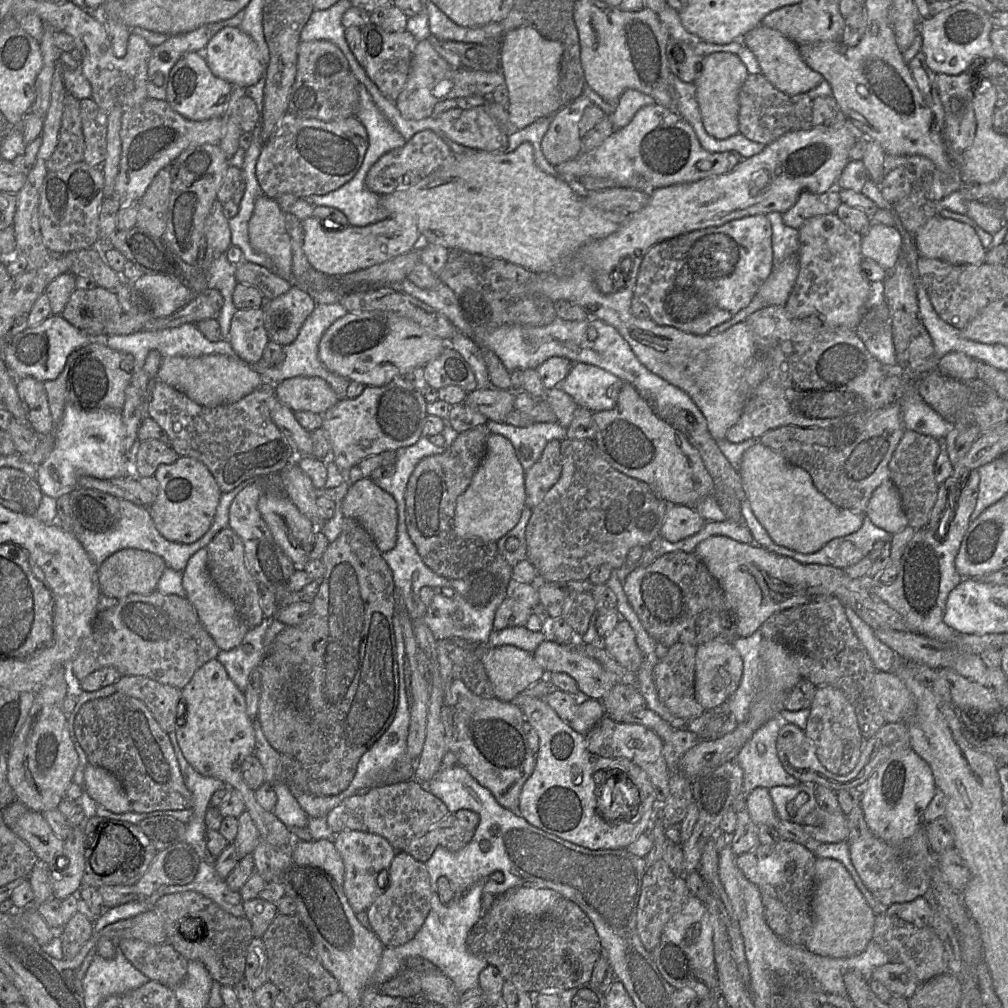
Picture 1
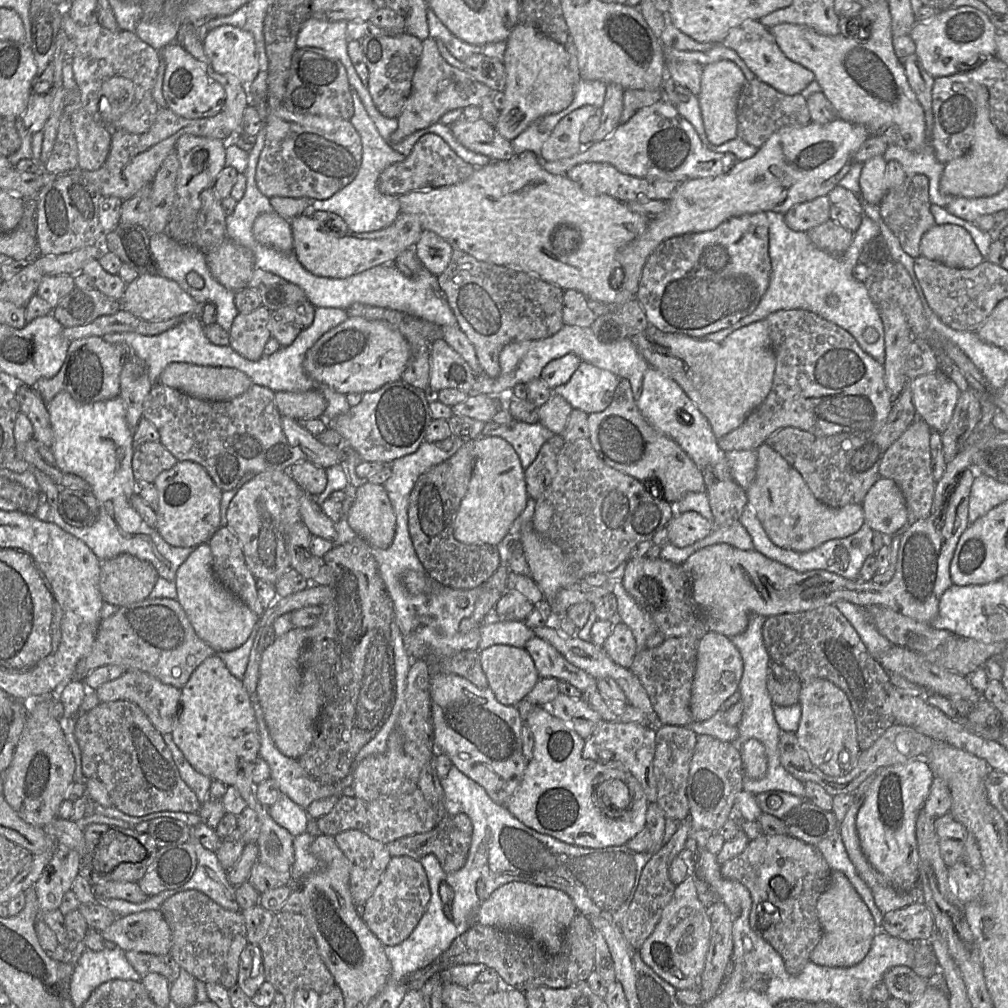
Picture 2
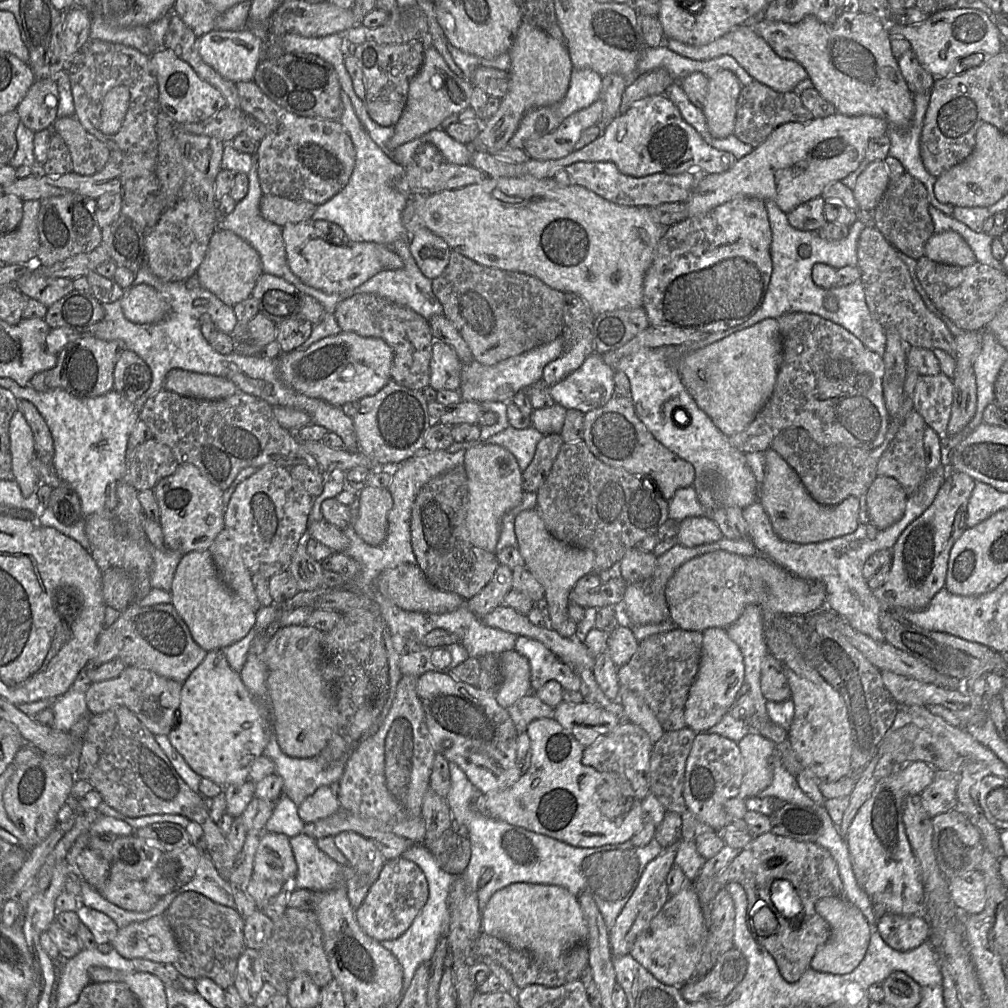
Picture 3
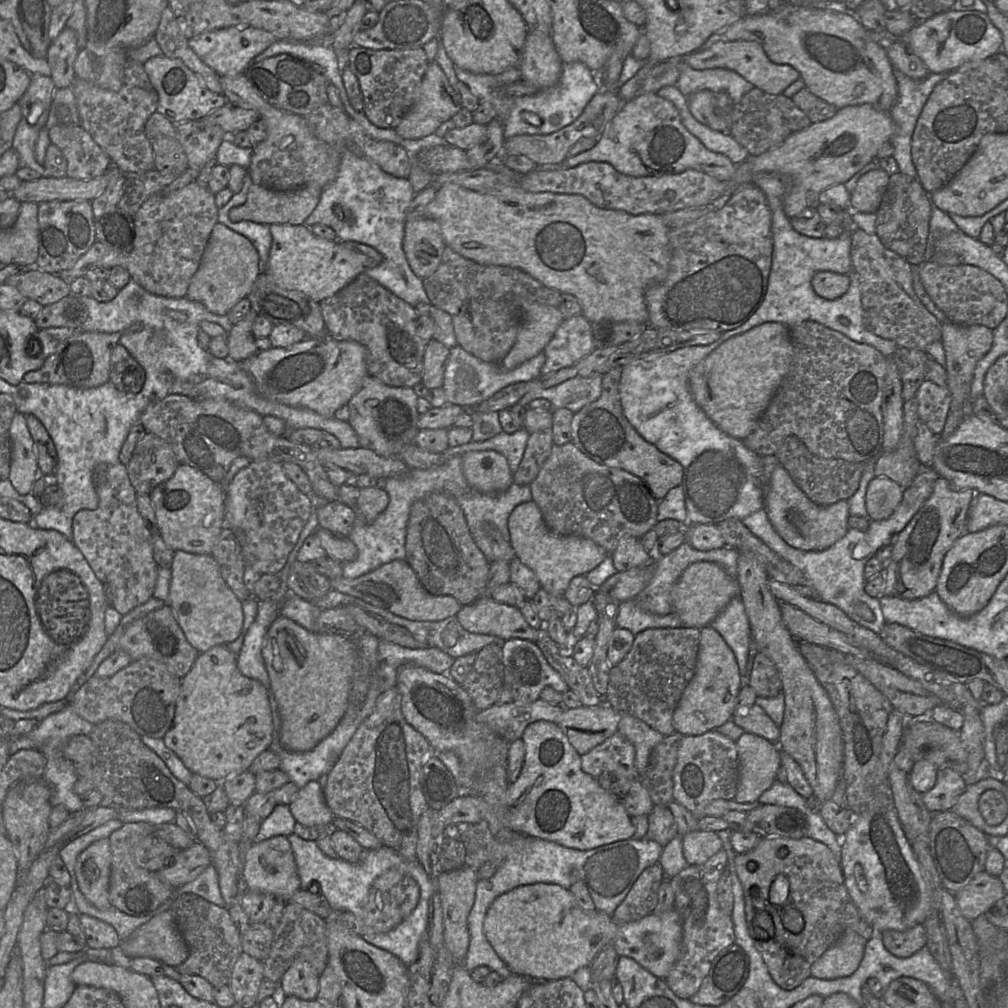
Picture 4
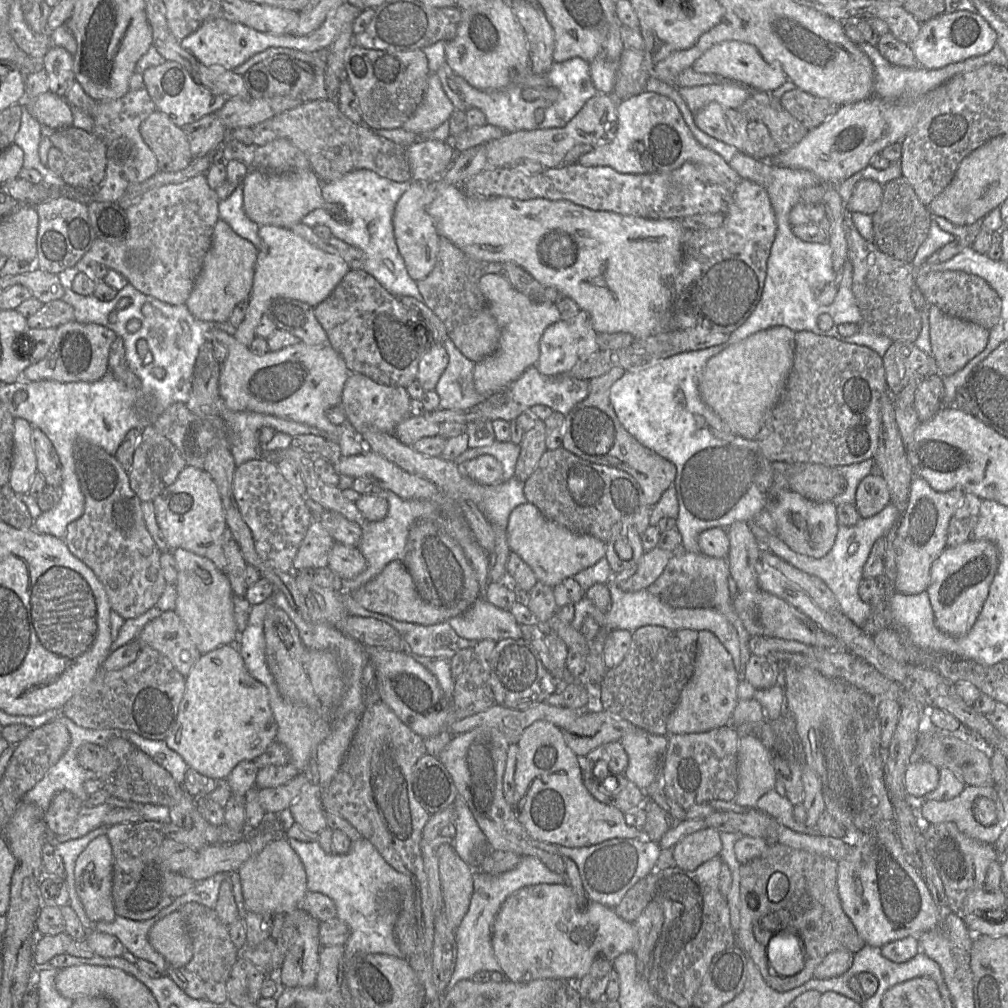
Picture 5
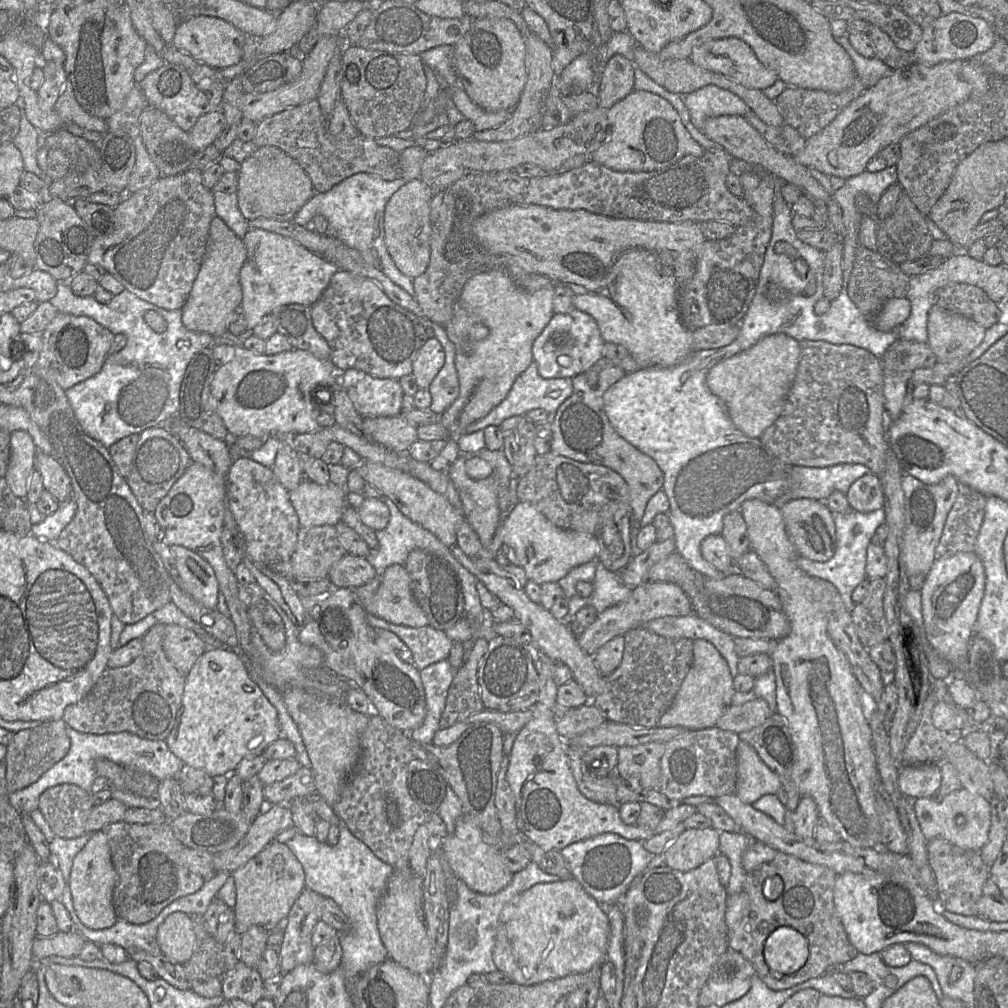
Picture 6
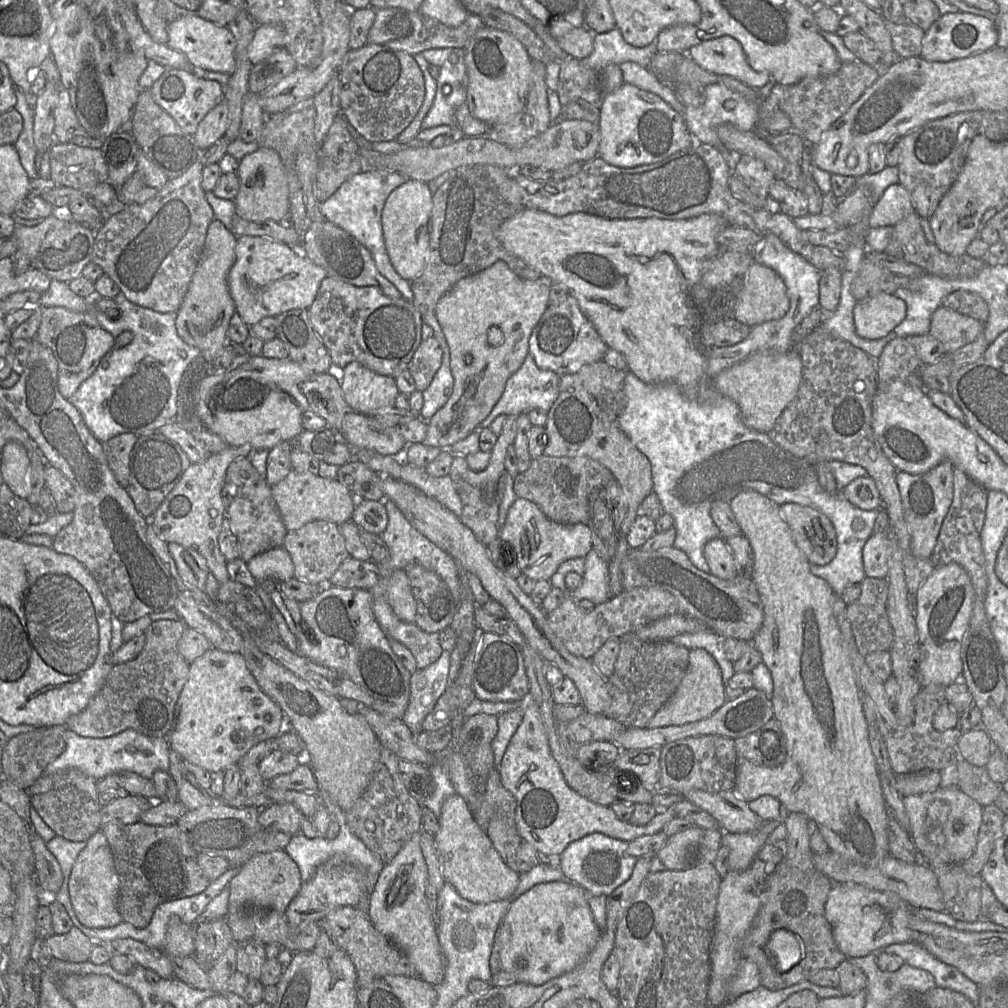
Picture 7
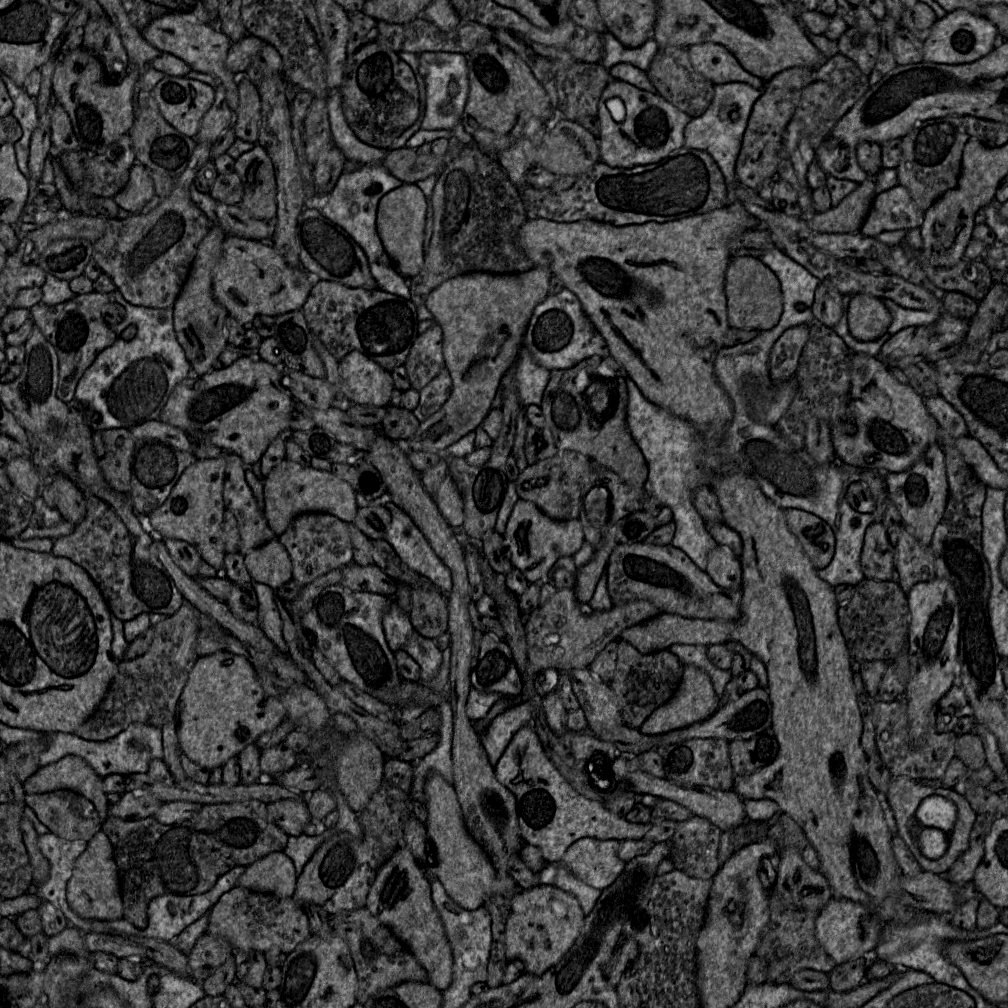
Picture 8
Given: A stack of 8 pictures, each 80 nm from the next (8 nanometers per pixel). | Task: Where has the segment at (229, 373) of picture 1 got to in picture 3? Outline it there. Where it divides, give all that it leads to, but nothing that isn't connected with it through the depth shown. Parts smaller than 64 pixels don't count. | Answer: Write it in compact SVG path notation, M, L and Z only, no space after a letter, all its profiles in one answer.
M180 368L172 369L167 373L164 388L185 397L204 400L219 400L238 392L236 385L224 377Z

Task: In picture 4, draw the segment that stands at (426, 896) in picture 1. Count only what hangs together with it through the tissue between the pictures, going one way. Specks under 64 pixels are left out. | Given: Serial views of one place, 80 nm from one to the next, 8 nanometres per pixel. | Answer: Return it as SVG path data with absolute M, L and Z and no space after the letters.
M389 870L373 882L360 917L350 912L339 912L336 920L359 936L374 932L385 933L407 919L418 905L420 898L421 890L415 879L398 870Z

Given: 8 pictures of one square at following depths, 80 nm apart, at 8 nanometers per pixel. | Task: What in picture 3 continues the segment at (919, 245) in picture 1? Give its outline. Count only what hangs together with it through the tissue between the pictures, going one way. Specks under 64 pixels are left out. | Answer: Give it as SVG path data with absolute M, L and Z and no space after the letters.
M955 231L933 233L925 244L924 255L937 263L970 266L976 257L964 238Z

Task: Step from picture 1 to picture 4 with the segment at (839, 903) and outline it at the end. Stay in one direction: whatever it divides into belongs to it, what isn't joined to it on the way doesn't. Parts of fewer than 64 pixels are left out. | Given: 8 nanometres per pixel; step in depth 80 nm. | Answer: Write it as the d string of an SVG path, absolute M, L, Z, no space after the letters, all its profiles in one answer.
M847 929L811 966L811 976L833 980L852 975L859 967L867 940Z

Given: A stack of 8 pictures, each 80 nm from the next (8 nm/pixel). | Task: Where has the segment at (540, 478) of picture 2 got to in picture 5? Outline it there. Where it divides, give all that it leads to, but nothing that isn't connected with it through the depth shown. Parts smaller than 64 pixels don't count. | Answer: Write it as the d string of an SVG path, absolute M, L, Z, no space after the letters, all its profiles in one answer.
M538 420L531 430L525 432L520 446L521 452L517 460L515 477L525 483L547 451L545 422Z

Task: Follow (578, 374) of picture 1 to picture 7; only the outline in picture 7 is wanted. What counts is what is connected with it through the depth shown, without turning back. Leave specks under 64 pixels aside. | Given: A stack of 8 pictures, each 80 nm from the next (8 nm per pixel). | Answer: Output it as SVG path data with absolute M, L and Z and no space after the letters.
M529 353L520 369L507 380L501 398L478 429L489 427L500 415L520 415L535 408L549 411L559 395L559 382L559 374L541 369Z

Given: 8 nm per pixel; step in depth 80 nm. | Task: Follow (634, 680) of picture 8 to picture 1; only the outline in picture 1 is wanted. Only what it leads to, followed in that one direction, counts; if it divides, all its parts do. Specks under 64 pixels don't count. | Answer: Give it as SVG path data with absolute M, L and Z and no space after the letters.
M676 643L668 648L666 655L659 659L653 669L653 679L660 701L679 718L698 718L705 711L696 700L694 692L696 651L697 646Z

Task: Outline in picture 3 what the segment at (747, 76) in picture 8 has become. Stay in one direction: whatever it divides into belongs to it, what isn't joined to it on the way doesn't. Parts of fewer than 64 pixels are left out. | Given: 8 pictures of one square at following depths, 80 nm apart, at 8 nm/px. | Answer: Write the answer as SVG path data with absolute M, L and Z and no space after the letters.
M741 25L702 46L688 45L670 38L665 39L664 45L673 52L693 60L703 61L730 55L755 81L779 93L793 92L798 83L808 78L806 70L799 63L779 57L751 25Z

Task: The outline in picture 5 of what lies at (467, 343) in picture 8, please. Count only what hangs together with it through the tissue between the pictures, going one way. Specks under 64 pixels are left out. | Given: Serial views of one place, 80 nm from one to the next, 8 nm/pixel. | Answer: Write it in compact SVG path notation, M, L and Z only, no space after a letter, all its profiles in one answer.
M487 274L479 281L479 289L486 299L488 309L500 329L497 350L476 363L473 373L476 391L485 399L507 390L523 373L537 366L540 341L545 330L561 319L555 303L538 303L516 290L503 276Z

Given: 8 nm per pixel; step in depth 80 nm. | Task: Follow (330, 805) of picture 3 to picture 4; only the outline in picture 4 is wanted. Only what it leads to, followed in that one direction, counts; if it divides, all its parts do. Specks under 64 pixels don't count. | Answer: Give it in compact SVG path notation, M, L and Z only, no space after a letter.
M310 781L299 789L289 808L296 822L306 827L328 826L335 817L325 802L319 781Z

